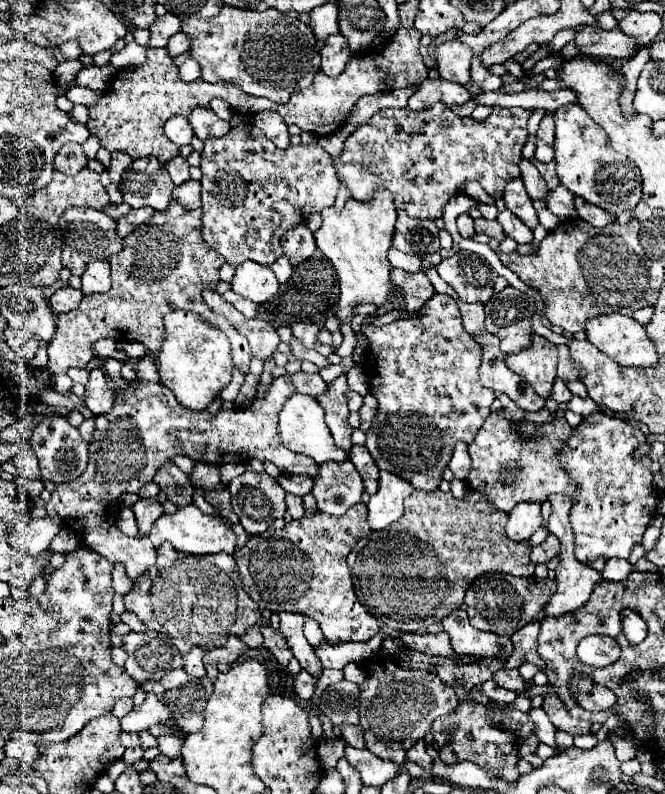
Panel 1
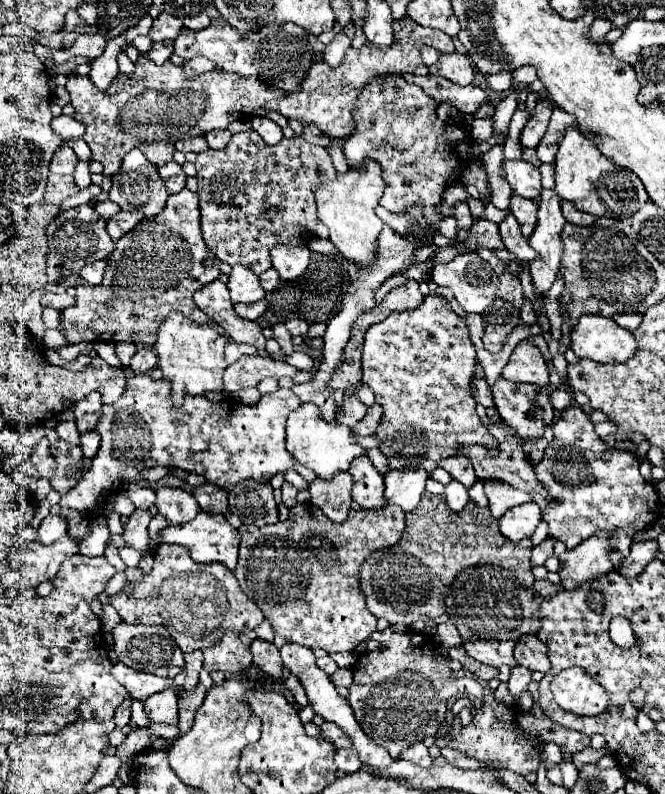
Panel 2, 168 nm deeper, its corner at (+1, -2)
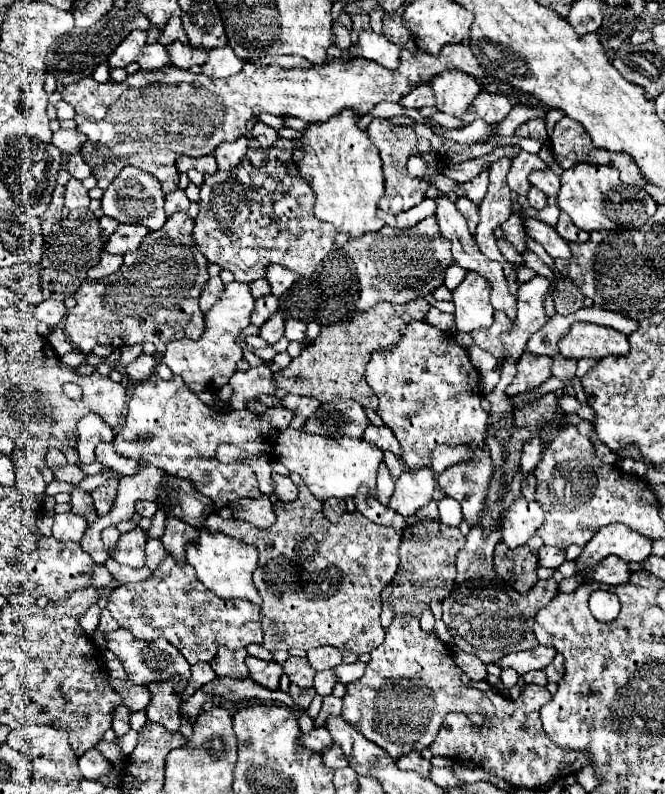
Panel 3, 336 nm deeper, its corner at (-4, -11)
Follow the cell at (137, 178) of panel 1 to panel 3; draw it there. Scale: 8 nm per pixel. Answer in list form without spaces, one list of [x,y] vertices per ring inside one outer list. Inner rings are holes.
[[[124,167],[120,171],[120,175],[104,191],[102,211],[104,211],[104,215],[116,219],[118,223],[138,223],[138,225],[148,227],[150,231],[156,231],[156,229],[162,229],[162,225],[166,223],[164,191],[160,189],[154,175],[140,171],[136,167]]]

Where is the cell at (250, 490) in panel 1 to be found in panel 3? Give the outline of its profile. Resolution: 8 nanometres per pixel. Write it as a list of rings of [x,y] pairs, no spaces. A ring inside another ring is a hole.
[[[262,495],[258,499],[238,499],[232,505],[234,519],[248,521],[260,529],[268,529],[274,525],[274,509],[268,495]]]

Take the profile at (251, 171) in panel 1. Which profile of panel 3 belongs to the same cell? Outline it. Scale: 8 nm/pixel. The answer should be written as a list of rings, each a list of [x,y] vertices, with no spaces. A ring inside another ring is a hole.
[[[280,139],[272,149],[262,149],[256,141],[252,141],[238,167],[230,169],[230,173],[216,171],[214,175],[204,177],[200,187],[200,213],[196,217],[192,237],[210,263],[230,271],[238,281],[252,283],[266,277],[266,269],[274,263],[280,263],[300,275],[312,275],[320,261],[334,249],[336,229],[314,217],[314,191],[306,181],[302,181],[302,175],[294,165],[294,144],[294,139]]]

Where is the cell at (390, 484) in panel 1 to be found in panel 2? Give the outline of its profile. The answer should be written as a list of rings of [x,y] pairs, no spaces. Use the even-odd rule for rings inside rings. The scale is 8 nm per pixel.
[[[421,468],[417,470],[391,470],[385,476],[385,498],[389,504],[401,506],[405,512],[417,508],[421,494],[425,492],[425,482],[429,474]]]

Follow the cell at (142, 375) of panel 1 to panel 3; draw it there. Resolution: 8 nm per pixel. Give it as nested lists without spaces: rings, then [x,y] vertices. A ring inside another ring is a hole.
[[[140,355],[132,365],[126,367],[126,373],[134,381],[144,381],[146,377],[152,377],[154,375],[156,365],[158,365],[158,361],[156,361],[154,355]]]

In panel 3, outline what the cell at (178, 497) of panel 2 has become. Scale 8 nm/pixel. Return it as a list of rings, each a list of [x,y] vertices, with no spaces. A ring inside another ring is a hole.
[[[166,517],[166,531],[162,535],[162,543],[178,563],[186,561],[184,545],[194,541],[194,539],[198,539],[198,529],[196,527],[184,523],[178,517]]]

